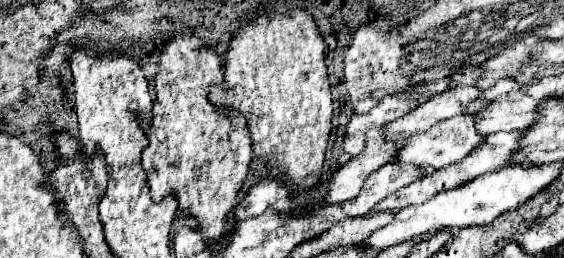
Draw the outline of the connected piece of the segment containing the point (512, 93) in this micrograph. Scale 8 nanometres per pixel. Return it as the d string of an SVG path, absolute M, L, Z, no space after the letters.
M512 77L500 79L494 87L486 89L482 97L490 101L490 105L476 115L476 129L482 135L526 129L540 119L540 101L526 95L522 85Z

